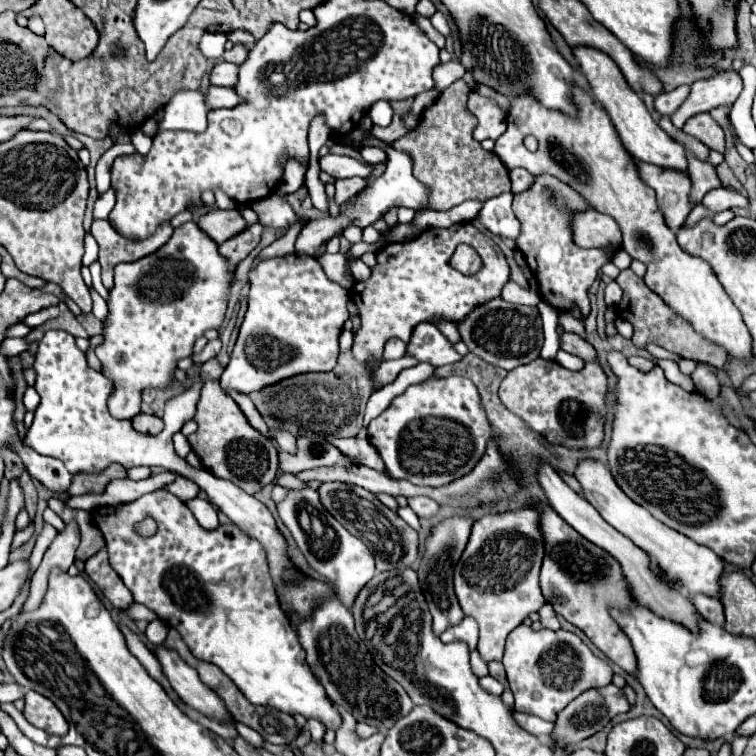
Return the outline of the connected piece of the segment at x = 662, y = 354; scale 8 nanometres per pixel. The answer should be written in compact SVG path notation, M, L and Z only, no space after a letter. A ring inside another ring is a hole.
M646 345L644 349L646 349L652 357L660 357L660 359L674 359L674 361L680 361L680 359L682 359L680 355L674 355L674 353L670 353L670 351L662 349L660 345Z

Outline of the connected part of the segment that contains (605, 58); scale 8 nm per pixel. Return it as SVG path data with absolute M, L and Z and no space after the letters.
M572 47L572 53L574 53L576 61L580 63L580 69L582 69L584 77L588 79L594 97L608 111L626 151L636 161L652 163L652 165L658 165L658 167L670 167L670 169L678 169L678 171L688 171L688 161L686 161L686 155L684 155L684 147L658 127L658 123L652 119L650 111L646 109L644 101L640 99L640 95L634 93L634 89L626 83L622 71L614 63L614 59L610 55L606 55L604 51L594 49L594 47Z

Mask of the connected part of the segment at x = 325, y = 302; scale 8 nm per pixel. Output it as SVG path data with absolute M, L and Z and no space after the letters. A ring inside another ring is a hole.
M286 255L286 257L266 257L260 259L260 263L248 273L250 281L250 293L248 293L248 311L244 315L244 323L240 327L240 335L236 339L234 351L230 355L230 363L226 365L220 383L222 389L236 389L244 393L262 391L264 387L270 387L274 383L280 383L288 377L302 375L302 373L320 373L320 371L332 371L338 363L340 347L338 337L346 323L348 309L348 293L332 283L322 265L316 261L316 257L310 255Z

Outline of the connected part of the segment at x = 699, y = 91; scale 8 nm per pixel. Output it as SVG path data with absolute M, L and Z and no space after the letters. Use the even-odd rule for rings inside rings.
M724 71L712 79L696 81L690 87L688 99L670 115L670 121L676 129L682 129L686 119L696 113L706 113L720 105L732 105L738 99L740 91L742 79L736 71Z

